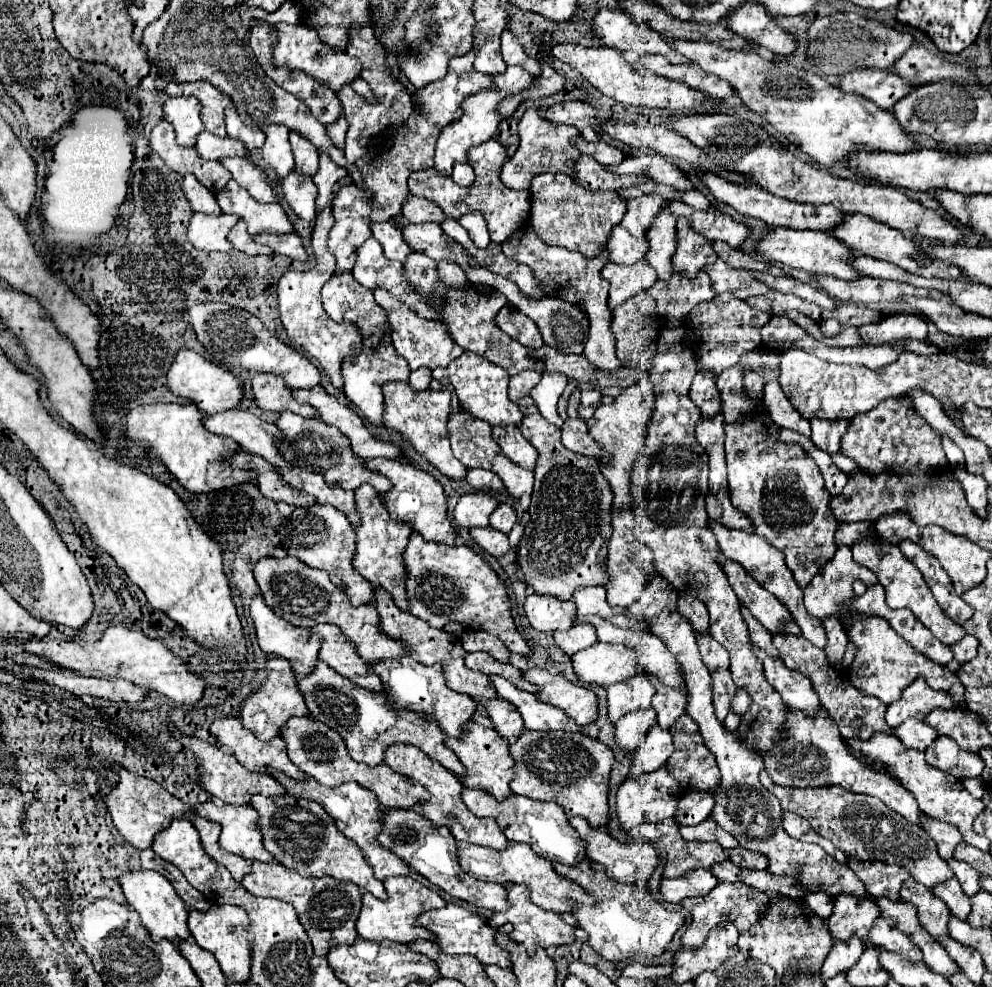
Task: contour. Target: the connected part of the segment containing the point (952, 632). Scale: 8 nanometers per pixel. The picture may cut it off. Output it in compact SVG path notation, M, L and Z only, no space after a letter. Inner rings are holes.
M872 533L870 537L864 537L862 541L856 541L852 545L852 553L854 553L854 561L858 565L868 567L870 571L876 573L878 581L884 585L886 589L886 601L890 607L898 609L898 607L906 607L910 609L942 643L952 645L956 641L960 641L966 633L962 629L962 625L956 625L950 617L946 617L946 613L936 605L936 599L932 597L932 591L928 589L922 573L916 569L914 563L910 563L902 551L898 549L898 545L890 545L890 541L882 541L882 537L878 537L876 533Z

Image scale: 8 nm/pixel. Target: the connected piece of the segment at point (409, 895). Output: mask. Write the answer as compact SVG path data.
M388 877L384 881L384 889L388 893L386 901L380 901L376 897L372 897L370 893L362 895L362 909L360 909L360 917L356 921L356 931L362 939L368 941L398 941L398 943L410 943L410 941L418 941L418 939L434 939L434 935L418 925L414 925L416 917L428 909L436 909L436 907L444 907L446 901L434 891L424 887L420 881L414 881L412 877Z

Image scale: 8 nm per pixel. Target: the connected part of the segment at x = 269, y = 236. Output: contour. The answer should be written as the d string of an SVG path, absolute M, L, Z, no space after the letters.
M260 233L260 235L254 235L254 239L262 245L268 245L274 253L282 253L282 255L288 255L292 259L300 259L300 261L306 261L308 255L302 247L302 241L296 233L284 233L284 235L278 235L278 233Z

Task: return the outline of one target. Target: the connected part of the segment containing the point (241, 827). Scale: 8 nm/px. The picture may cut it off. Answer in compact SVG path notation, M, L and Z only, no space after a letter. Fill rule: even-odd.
M206 801L194 807L200 817L222 825L220 845L222 849L256 861L274 861L272 855L262 847L262 835L256 827L258 813L250 805L226 805Z

